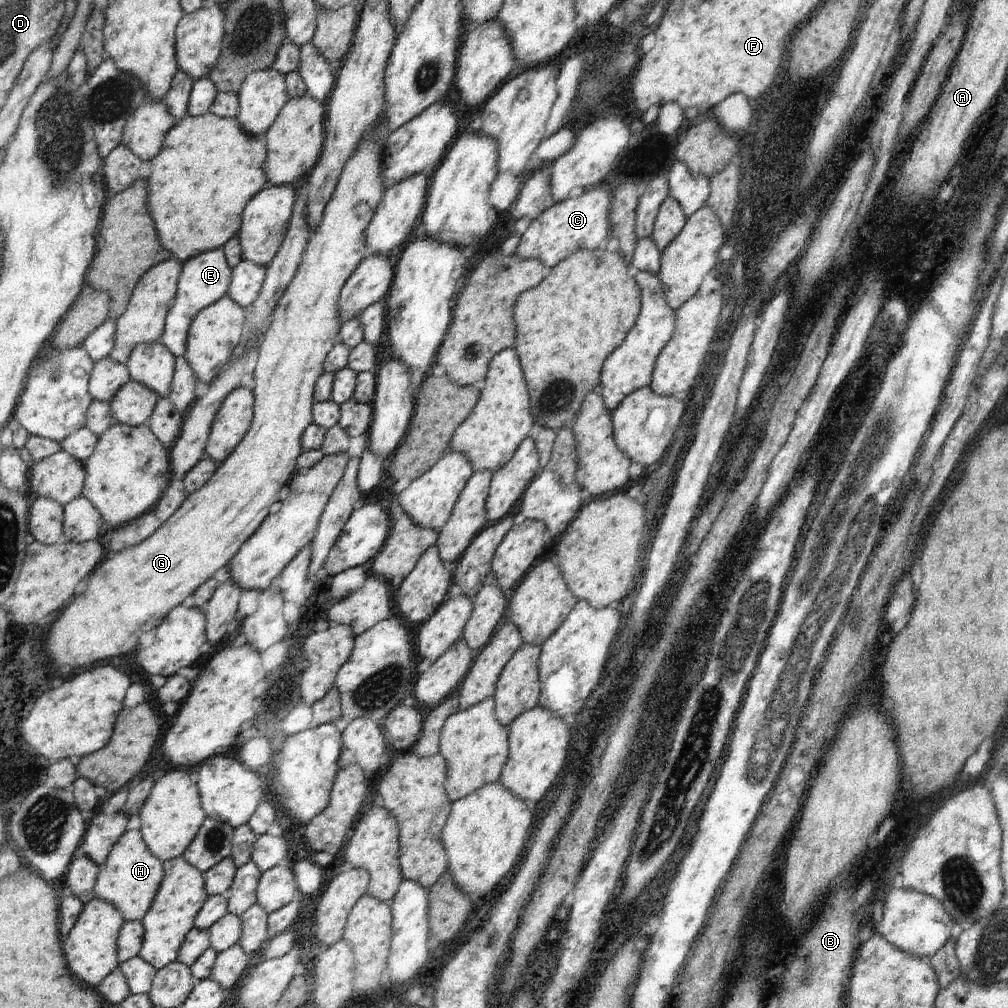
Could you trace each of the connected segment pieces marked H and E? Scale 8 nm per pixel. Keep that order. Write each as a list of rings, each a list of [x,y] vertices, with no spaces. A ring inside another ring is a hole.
[[[132,829],[119,839],[107,862],[100,866],[94,889],[97,898],[114,904],[127,921],[142,921],[151,910],[165,875],[164,862],[150,851],[140,829]]]
[[[215,249],[184,262],[182,278],[178,284],[178,294],[175,295],[167,315],[166,328],[160,340],[176,357],[186,356],[191,323],[204,308],[210,307],[229,294],[233,275],[234,268],[231,268],[223,249]]]

